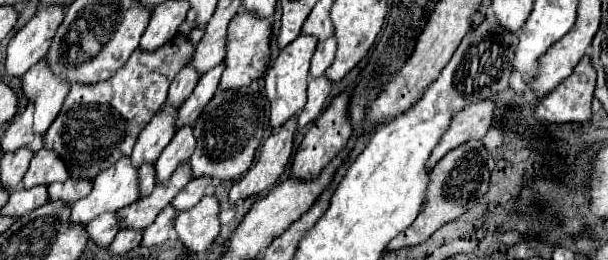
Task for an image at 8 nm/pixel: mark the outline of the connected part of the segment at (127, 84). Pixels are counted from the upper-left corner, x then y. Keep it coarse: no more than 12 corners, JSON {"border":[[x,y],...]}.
{"border":[[194,45],[136,49],[74,83],[44,135],[72,177],[132,153]]}

